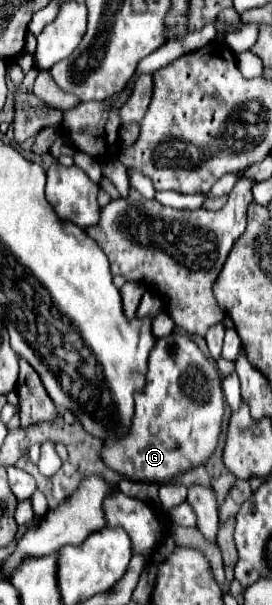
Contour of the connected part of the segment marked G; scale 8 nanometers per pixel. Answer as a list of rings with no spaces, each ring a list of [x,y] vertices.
[[[170,333],[162,339],[156,339],[156,345],[148,357],[146,385],[134,395],[134,417],[126,435],[118,439],[106,439],[100,451],[100,459],[106,461],[106,467],[124,475],[130,481],[140,483],[168,483],[178,475],[206,465],[218,445],[224,417],[224,393],[222,393],[222,375],[218,367],[212,365],[198,345],[184,333]]]

